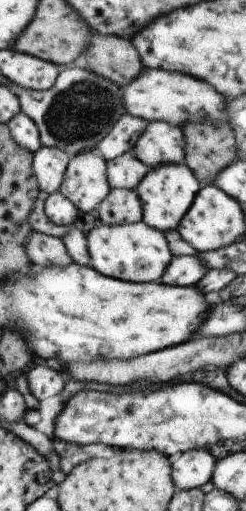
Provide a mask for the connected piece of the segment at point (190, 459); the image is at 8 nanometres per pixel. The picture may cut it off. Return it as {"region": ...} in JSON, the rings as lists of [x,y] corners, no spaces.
{"region":[[[189,450],[170,465],[175,489],[198,488],[212,479],[216,459],[205,450]]]}

